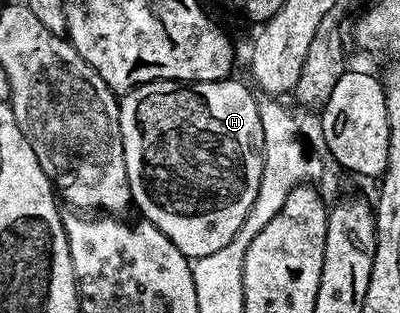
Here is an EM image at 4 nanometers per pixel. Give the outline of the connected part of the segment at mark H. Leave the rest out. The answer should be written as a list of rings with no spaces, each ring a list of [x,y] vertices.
[[[230,76],[222,78],[219,82],[148,82],[142,86],[128,91],[120,99],[119,102],[119,128],[123,136],[123,160],[127,160],[127,180],[129,181],[129,196],[134,207],[141,209],[140,217],[146,222],[150,222],[155,228],[159,228],[159,232],[163,232],[163,236],[167,236],[171,240],[171,244],[175,244],[175,248],[179,248],[179,252],[183,252],[185,257],[190,260],[196,260],[203,256],[211,256],[211,252],[219,252],[219,248],[223,248],[223,244],[231,244],[231,236],[235,236],[235,232],[239,232],[239,228],[243,224],[243,220],[247,220],[247,212],[251,212],[251,204],[255,204],[255,192],[259,192],[259,180],[263,176],[263,152],[265,151],[265,141],[263,140],[263,124],[259,124],[259,108],[257,107],[258,99],[253,98],[253,94],[241,82],[236,82],[236,77]]]

